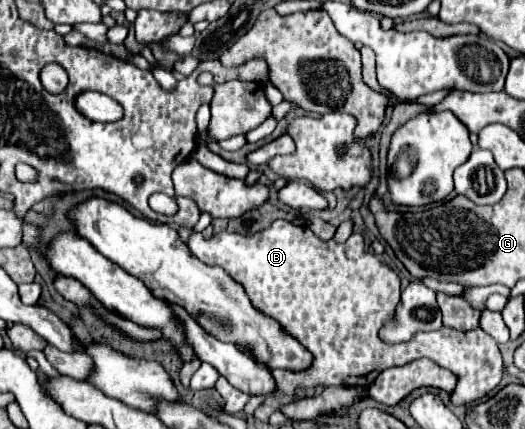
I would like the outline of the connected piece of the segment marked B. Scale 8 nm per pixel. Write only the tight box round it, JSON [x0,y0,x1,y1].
[188,220,502,406]

